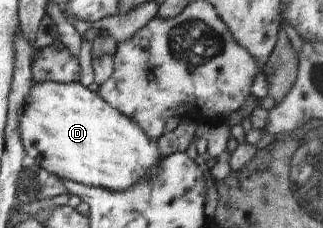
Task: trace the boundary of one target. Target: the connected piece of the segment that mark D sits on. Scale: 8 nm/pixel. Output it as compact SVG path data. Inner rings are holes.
M34 82L26 96L17 128L25 152L35 161L35 168L43 167L61 180L85 186L124 191L149 176L163 158L157 143L145 134L141 126L80 82Z

